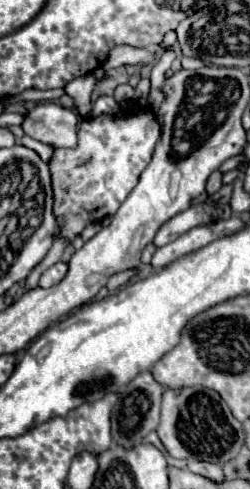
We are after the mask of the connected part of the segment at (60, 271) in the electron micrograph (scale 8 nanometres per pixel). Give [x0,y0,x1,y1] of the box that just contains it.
[39,261,67,287]

